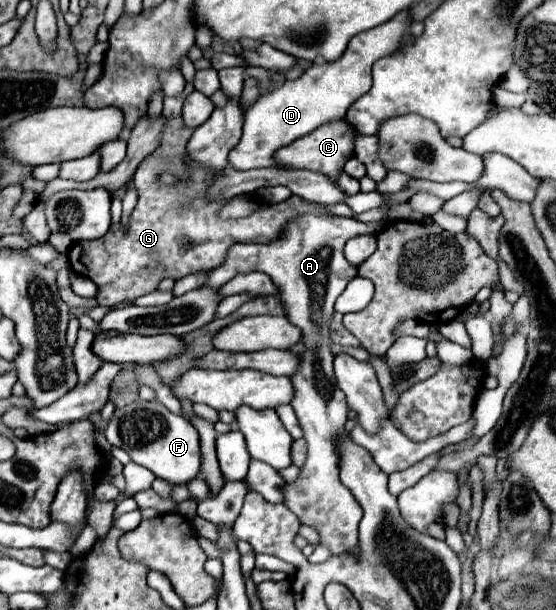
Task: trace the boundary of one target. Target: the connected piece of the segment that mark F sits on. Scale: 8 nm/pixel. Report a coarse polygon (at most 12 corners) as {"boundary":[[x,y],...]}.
{"boundary":[[157,401],[115,409],[111,445],[171,485],[199,473],[197,429]]}

